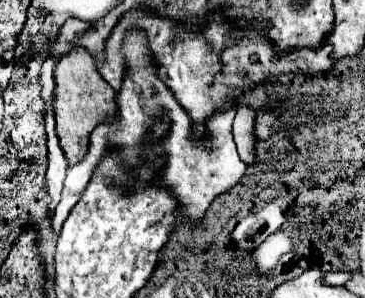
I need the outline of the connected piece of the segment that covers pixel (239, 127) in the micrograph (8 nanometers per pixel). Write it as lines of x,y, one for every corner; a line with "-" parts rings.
240,106
234,118
234,142
238,146
238,154
242,162
254,162
254,124
256,112
248,106

